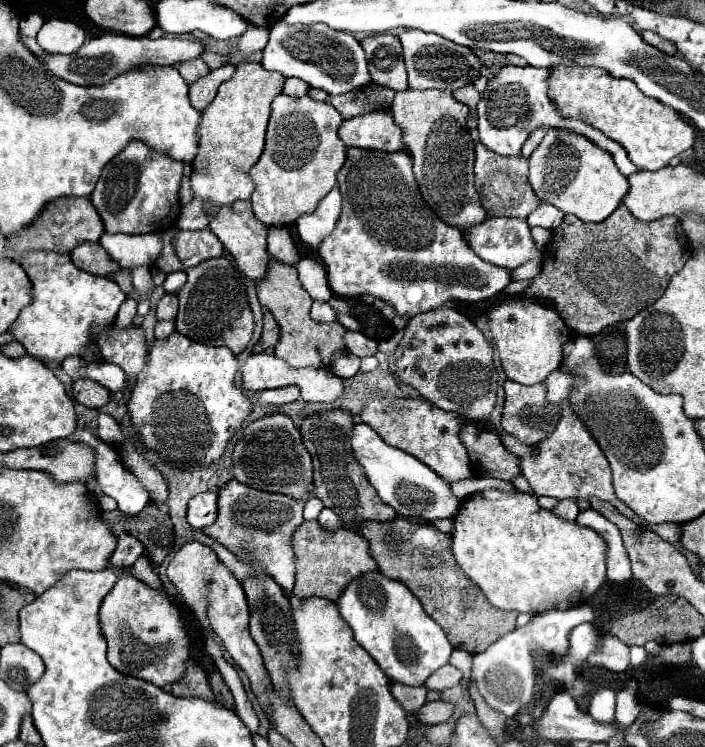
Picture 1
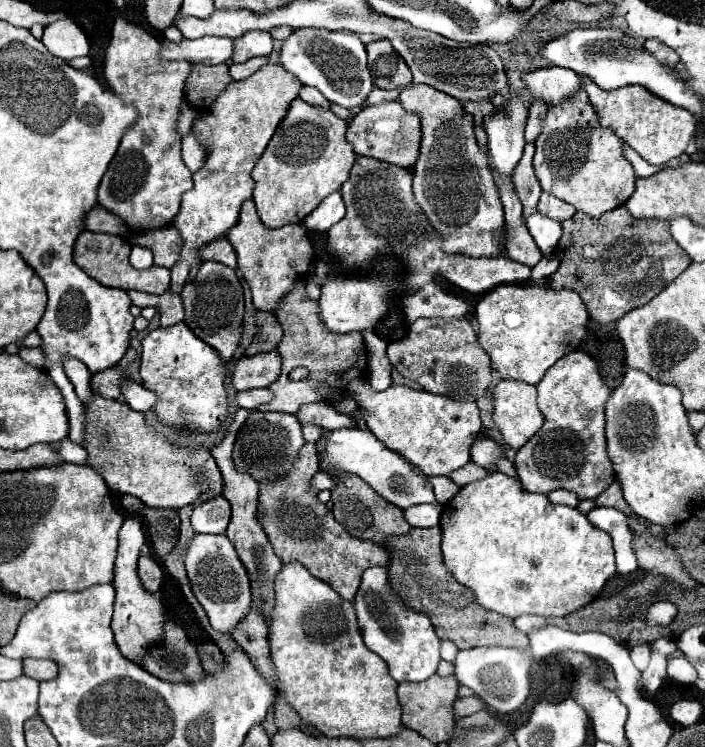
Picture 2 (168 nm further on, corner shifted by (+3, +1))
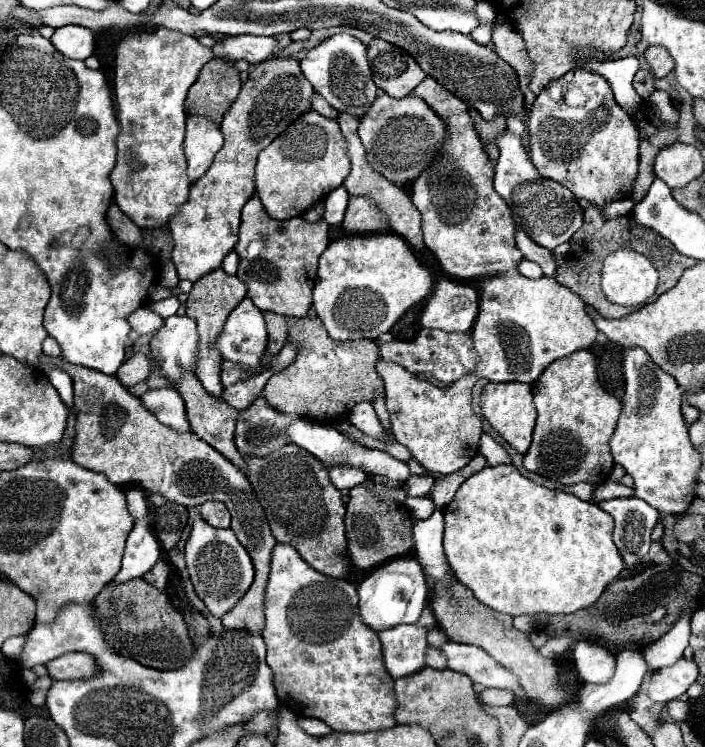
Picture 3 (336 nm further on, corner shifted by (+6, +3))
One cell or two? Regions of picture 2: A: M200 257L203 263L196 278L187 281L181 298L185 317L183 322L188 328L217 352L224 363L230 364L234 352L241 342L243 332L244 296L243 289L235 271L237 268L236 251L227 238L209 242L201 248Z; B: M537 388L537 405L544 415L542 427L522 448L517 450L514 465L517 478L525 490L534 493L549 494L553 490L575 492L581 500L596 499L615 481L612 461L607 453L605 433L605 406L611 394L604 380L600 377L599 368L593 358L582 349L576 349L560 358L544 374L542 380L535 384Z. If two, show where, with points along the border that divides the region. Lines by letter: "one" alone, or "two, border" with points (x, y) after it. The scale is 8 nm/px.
A: two, border (203, 261), (219, 261), (234, 269)
B: one

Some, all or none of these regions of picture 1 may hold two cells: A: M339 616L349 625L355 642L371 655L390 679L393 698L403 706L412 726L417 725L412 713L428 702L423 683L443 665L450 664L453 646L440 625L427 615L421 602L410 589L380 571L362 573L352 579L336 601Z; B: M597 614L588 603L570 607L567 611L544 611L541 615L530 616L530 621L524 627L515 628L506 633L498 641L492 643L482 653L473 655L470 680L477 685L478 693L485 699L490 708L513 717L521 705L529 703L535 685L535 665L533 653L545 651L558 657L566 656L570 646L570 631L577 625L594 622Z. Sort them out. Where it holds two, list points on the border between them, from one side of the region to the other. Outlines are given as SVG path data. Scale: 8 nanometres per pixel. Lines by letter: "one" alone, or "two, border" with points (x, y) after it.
A: two, border (390, 682), (395, 681), (405, 685), (422, 686)
B: one

